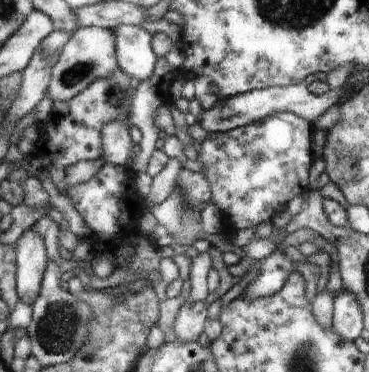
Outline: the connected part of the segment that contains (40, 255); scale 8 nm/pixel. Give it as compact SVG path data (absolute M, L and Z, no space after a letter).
M30 228L16 240L16 289L18 299L32 305L42 287L42 278L47 266L46 245L42 235Z

